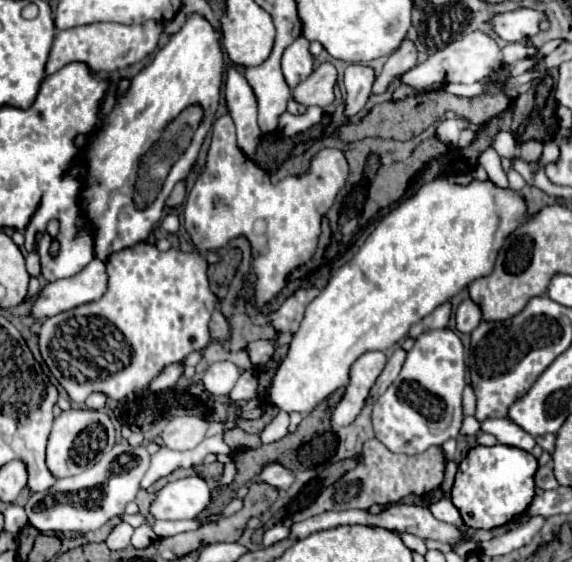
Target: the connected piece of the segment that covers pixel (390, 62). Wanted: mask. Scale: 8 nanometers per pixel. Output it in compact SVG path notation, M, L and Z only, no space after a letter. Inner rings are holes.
M405 39L401 43L401 47L389 55L381 75L377 75L375 85L373 85L373 93L383 93L387 89L387 85L401 73L409 71L413 65L417 63L417 51L415 51L415 43L411 43L411 39Z

